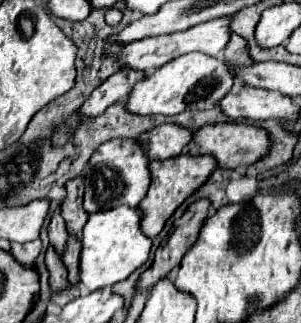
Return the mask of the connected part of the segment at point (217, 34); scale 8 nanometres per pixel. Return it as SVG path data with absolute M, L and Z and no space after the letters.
M216 18L216 20L210 20L208 24L200 24L200 26L192 28L192 30L186 30L186 32L176 32L176 34L168 34L168 36L156 36L156 38L126 44L126 46L120 48L116 58L124 68L148 72L148 70L160 68L166 62L170 62L170 60L174 60L174 58L178 58L182 54L188 54L188 52L202 52L206 56L220 56L220 52L224 50L226 42L230 38L230 28L226 24L228 20L230 18Z

